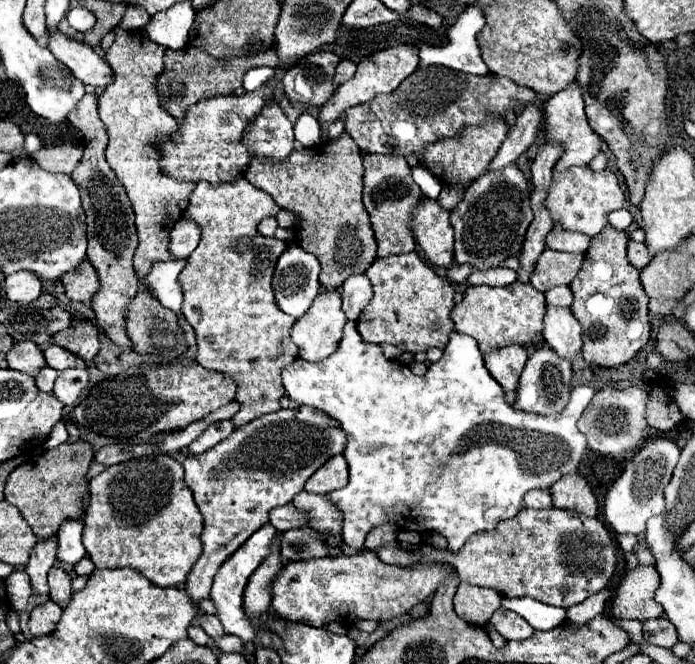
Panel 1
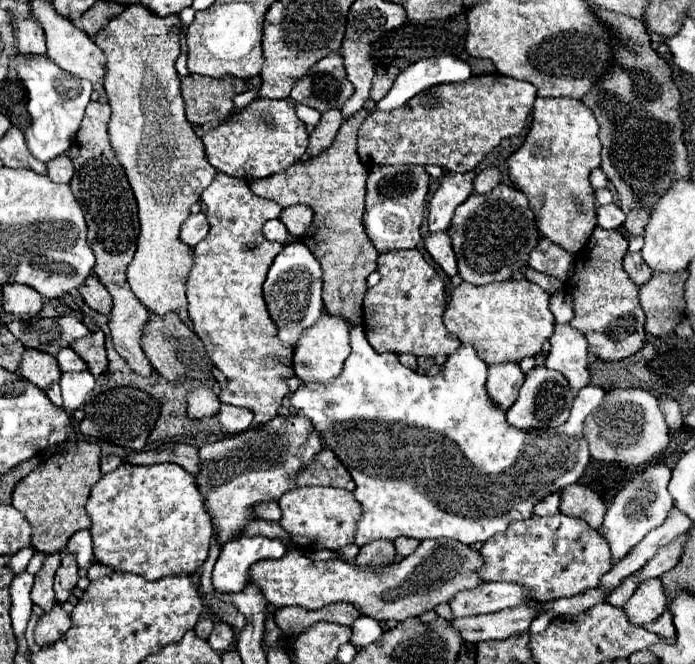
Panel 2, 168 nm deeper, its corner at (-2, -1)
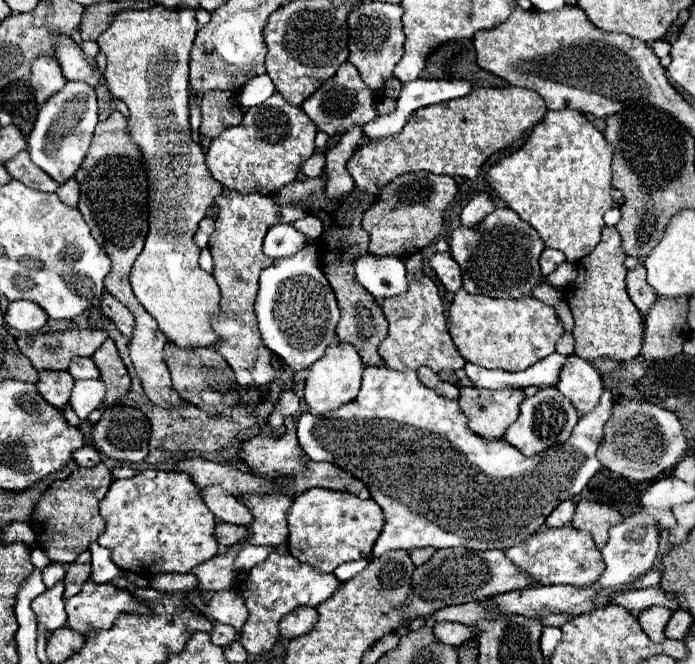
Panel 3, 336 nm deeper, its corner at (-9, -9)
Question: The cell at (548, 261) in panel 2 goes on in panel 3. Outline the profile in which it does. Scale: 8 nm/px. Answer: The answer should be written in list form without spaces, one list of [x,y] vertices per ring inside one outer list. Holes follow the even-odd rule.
[[[545,248],[541,258],[539,258],[539,266],[541,266],[541,274],[549,276],[561,262],[565,262],[565,254],[561,250],[553,250],[553,248]]]

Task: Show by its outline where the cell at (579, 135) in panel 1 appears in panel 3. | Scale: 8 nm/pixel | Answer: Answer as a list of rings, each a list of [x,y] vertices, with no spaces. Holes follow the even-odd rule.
[[[549,110],[517,152],[501,156],[493,166],[489,166],[485,180],[507,204],[507,208],[515,210],[539,232],[547,248],[557,248],[567,256],[569,262],[577,262],[599,244],[601,230],[605,226],[603,214],[615,206],[615,200],[611,196],[611,158],[613,148],[581,112]]]

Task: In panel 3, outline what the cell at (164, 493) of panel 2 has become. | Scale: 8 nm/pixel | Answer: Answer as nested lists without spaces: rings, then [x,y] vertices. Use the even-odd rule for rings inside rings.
[[[143,470],[127,480],[113,480],[99,504],[107,530],[99,544],[113,552],[113,562],[133,574],[151,578],[163,572],[191,572],[197,564],[217,554],[213,538],[215,516],[203,504],[197,486],[185,472]]]

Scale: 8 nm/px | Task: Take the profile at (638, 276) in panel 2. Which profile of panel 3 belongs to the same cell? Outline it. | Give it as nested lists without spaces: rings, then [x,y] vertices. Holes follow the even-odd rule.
[[[639,264],[633,270],[627,272],[625,284],[627,284],[627,294],[633,300],[633,304],[637,306],[637,310],[641,312],[641,316],[645,318],[645,314],[649,312],[649,308],[655,304],[655,292],[653,288],[649,288],[647,280],[645,280],[645,266]]]

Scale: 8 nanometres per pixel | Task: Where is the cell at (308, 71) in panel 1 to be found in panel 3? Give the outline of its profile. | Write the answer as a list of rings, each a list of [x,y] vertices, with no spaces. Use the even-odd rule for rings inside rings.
[[[345,62],[341,64],[341,68],[333,78],[323,82],[317,88],[317,92],[301,104],[301,108],[317,124],[321,132],[329,136],[337,136],[339,132],[347,132],[353,126],[365,126],[369,120],[373,120],[377,116],[375,104],[377,104],[377,94],[369,90],[369,86],[361,80],[357,68],[351,62]]]

